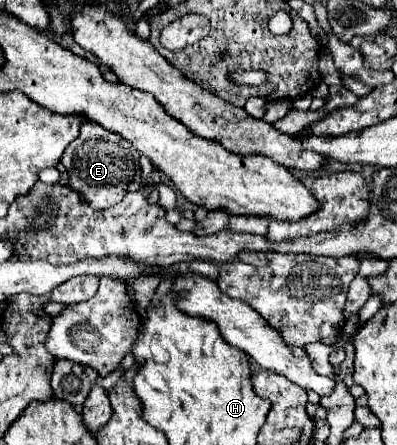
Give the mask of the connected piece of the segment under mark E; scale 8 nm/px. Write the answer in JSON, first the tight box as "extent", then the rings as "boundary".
{"extent":[60,121,140,209],"boundary":[[[84,121],[78,139],[66,147],[60,163],[70,175],[70,187],[80,191],[90,207],[108,209],[122,201],[126,195],[126,181],[140,173],[138,157],[138,151],[134,151],[134,147],[130,147],[120,135],[104,131],[104,127],[98,127],[96,123]]]}

